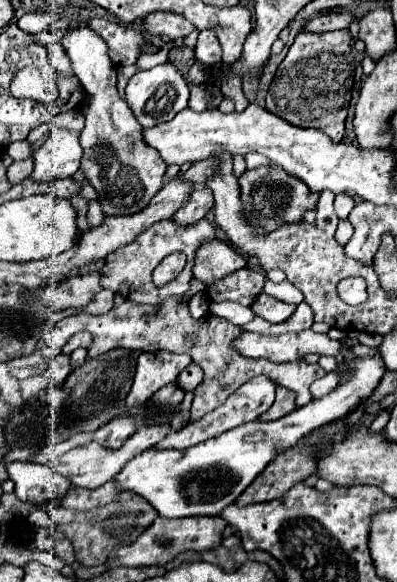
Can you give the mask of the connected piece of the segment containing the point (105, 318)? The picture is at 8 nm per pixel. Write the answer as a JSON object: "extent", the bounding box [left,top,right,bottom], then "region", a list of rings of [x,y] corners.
{"extent":[38,297,326,419],"region":[[[170,297],[162,301],[160,305],[136,305],[136,303],[124,301],[120,307],[114,307],[106,315],[100,315],[100,317],[78,313],[78,315],[66,317],[60,323],[56,323],[50,331],[46,331],[46,335],[42,335],[38,343],[62,349],[76,331],[88,331],[94,335],[94,343],[88,349],[88,357],[98,357],[106,351],[118,348],[141,351],[162,349],[170,353],[190,353],[194,363],[198,363],[204,369],[204,381],[194,391],[194,401],[190,409],[192,419],[200,419],[206,413],[214,411],[240,385],[244,385],[246,381],[258,375],[266,375],[276,385],[292,389],[296,393],[296,405],[302,407],[310,403],[310,391],[308,391],[310,383],[326,375],[326,371],[320,365],[308,365],[304,359],[290,361],[290,363],[272,363],[266,359],[250,359],[250,357],[240,355],[232,343],[244,333],[242,327],[228,323],[228,319],[222,319],[216,315],[192,319],[186,305],[178,305],[178,297]]]}

